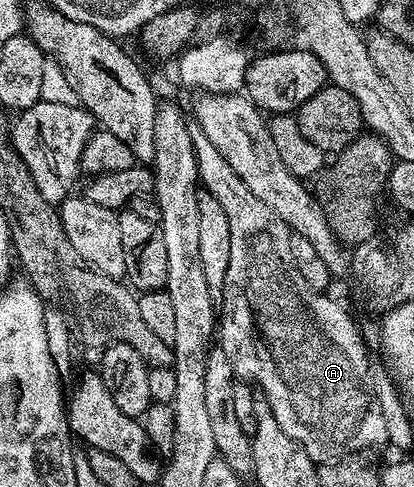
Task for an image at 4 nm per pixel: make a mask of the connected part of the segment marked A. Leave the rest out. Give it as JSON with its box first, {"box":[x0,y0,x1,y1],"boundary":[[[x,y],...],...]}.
{"box":[194,133,388,465],"boundary":[[[201,133],[194,135],[194,152],[198,162],[198,177],[201,186],[208,193],[212,193],[212,197],[216,197],[216,201],[220,201],[224,213],[228,216],[228,229],[232,232],[232,254],[228,257],[228,277],[224,277],[224,285],[220,292],[220,322],[216,327],[216,339],[217,342],[222,342],[219,343],[220,350],[233,363],[235,376],[242,381],[249,380],[261,394],[262,391],[266,394],[263,395],[265,402],[269,403],[270,411],[279,422],[280,429],[284,429],[284,433],[288,433],[288,437],[292,437],[305,449],[315,465],[335,463],[336,460],[353,456],[355,453],[366,453],[369,447],[383,446],[385,448],[388,443],[388,425],[384,423],[384,412],[380,410],[380,401],[376,397],[376,389],[371,375],[370,355],[366,352],[366,343],[362,340],[362,335],[358,332],[353,317],[336,300],[329,299],[329,294],[311,291],[309,285],[304,281],[304,277],[300,277],[300,269],[296,269],[296,257],[292,257],[290,226],[269,205],[264,205],[264,201],[257,199],[248,189],[248,185],[244,185],[244,181],[240,181],[240,177],[236,175],[236,169],[232,169],[232,165],[224,159],[224,153],[220,153],[220,149],[216,149],[216,145],[212,145],[212,141]]]}

